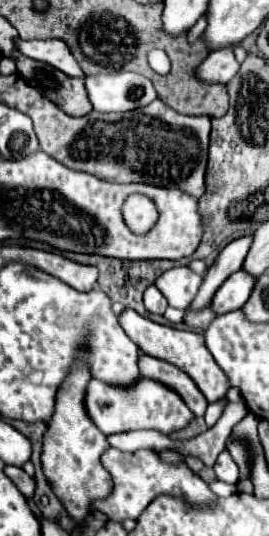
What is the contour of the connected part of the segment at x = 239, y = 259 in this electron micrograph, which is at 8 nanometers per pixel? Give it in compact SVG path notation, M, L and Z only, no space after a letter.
M243 236L243 238L239 238L239 240L233 240L231 244L227 244L221 252L219 252L219 256L217 256L217 260L215 260L215 264L209 268L209 272L205 274L205 280L203 280L203 284L201 284L201 288L199 288L199 292L197 292L197 296L195 296L195 300L189 304L189 312L199 312L199 310L205 310L205 308L209 308L211 306L211 300L213 300L213 294L219 290L219 286L233 274L233 272L237 272L241 266L243 266L243 262L245 262L245 256L247 256L247 252L249 252L249 248L251 248L251 236Z

